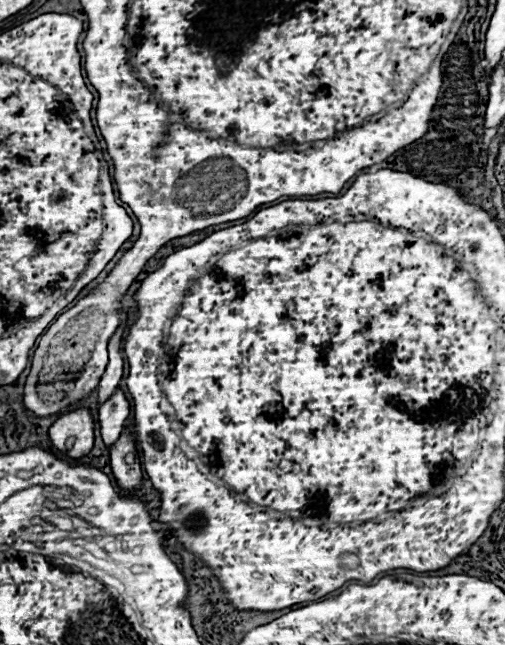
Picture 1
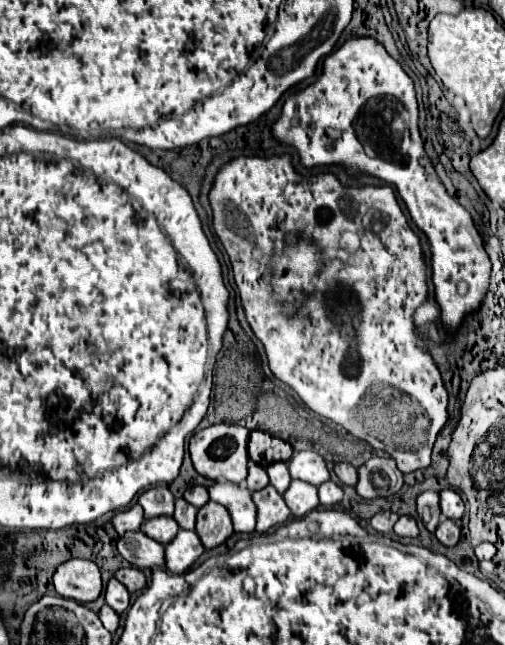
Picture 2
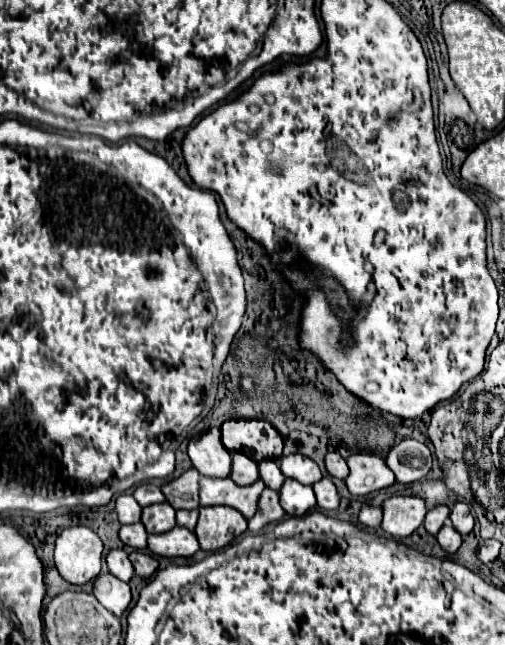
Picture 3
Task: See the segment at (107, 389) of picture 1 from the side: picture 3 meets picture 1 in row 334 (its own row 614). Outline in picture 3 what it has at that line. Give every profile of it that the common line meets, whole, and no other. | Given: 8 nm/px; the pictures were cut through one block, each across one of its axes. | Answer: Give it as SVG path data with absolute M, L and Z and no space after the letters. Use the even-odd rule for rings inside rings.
M112 574L98 576L92 592L106 610L114 612L114 616L122 616L132 600L130 586L118 578L114 578Z

